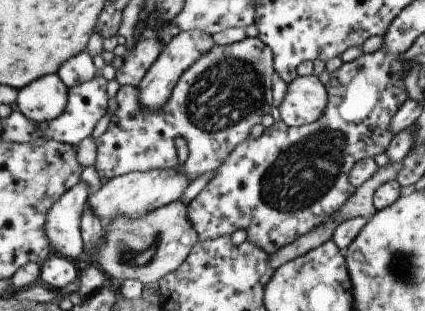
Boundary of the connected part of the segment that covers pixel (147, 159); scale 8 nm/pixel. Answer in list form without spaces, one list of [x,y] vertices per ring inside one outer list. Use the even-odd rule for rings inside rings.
[[[257,36],[255,37],[245,37],[238,42],[233,42],[230,44],[217,46],[214,45],[208,52],[205,52],[197,61],[194,61],[183,73],[181,73],[180,78],[177,79],[173,89],[171,90],[170,96],[165,100],[163,106],[160,109],[156,109],[150,112],[145,112],[144,114],[140,110],[140,103],[138,102],[138,89],[131,86],[119,86],[116,93],[116,107],[110,117],[110,122],[108,123],[107,129],[99,137],[95,138],[96,143],[96,156],[93,160],[92,166],[97,172],[98,177],[105,177],[106,180],[109,178],[114,178],[115,176],[120,176],[121,174],[126,174],[129,172],[144,172],[147,170],[175,170],[181,171],[188,179],[189,183],[199,177],[201,173],[211,173],[215,171],[221,162],[231,153],[231,150],[238,144],[241,143],[247,135],[249,135],[249,129],[255,123],[260,123],[261,117],[267,114],[269,108],[271,107],[271,80],[270,75],[274,72],[272,66],[272,51],[267,47]],[[175,137],[182,137],[186,141],[188,147],[188,156],[186,161],[182,165],[177,164],[175,145]]]

